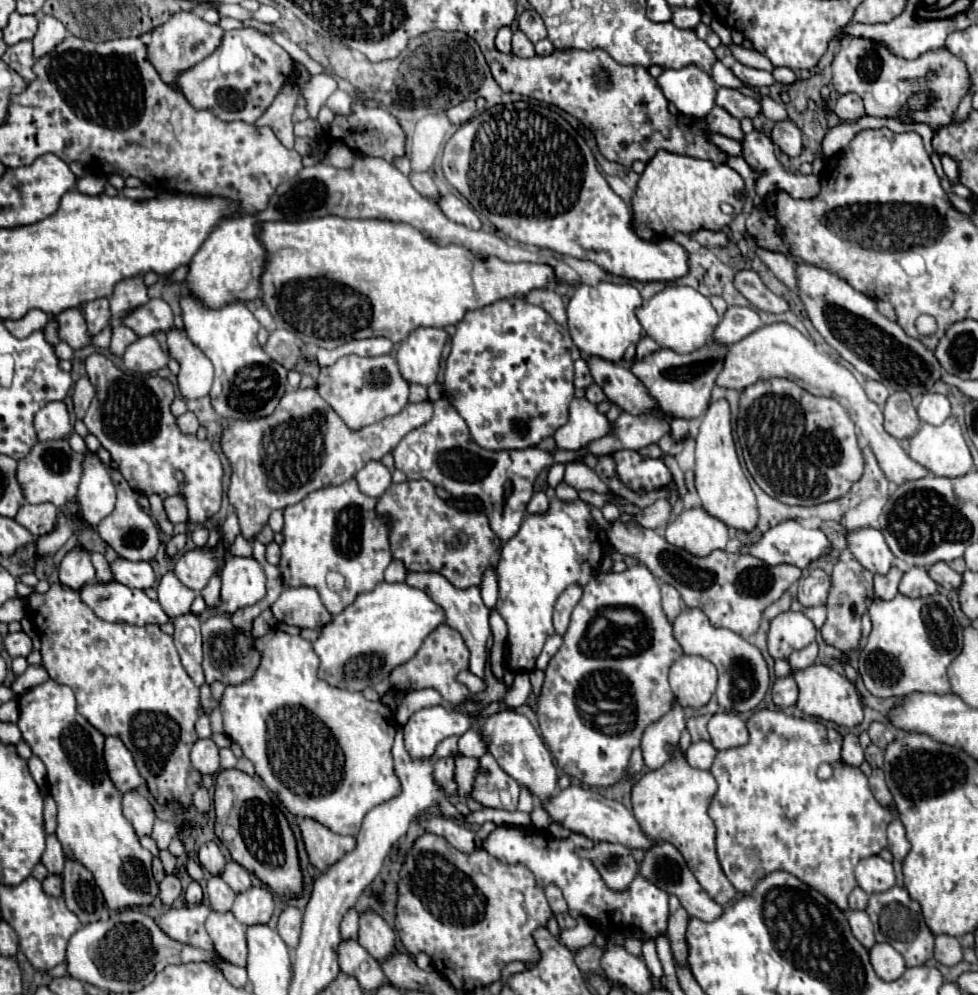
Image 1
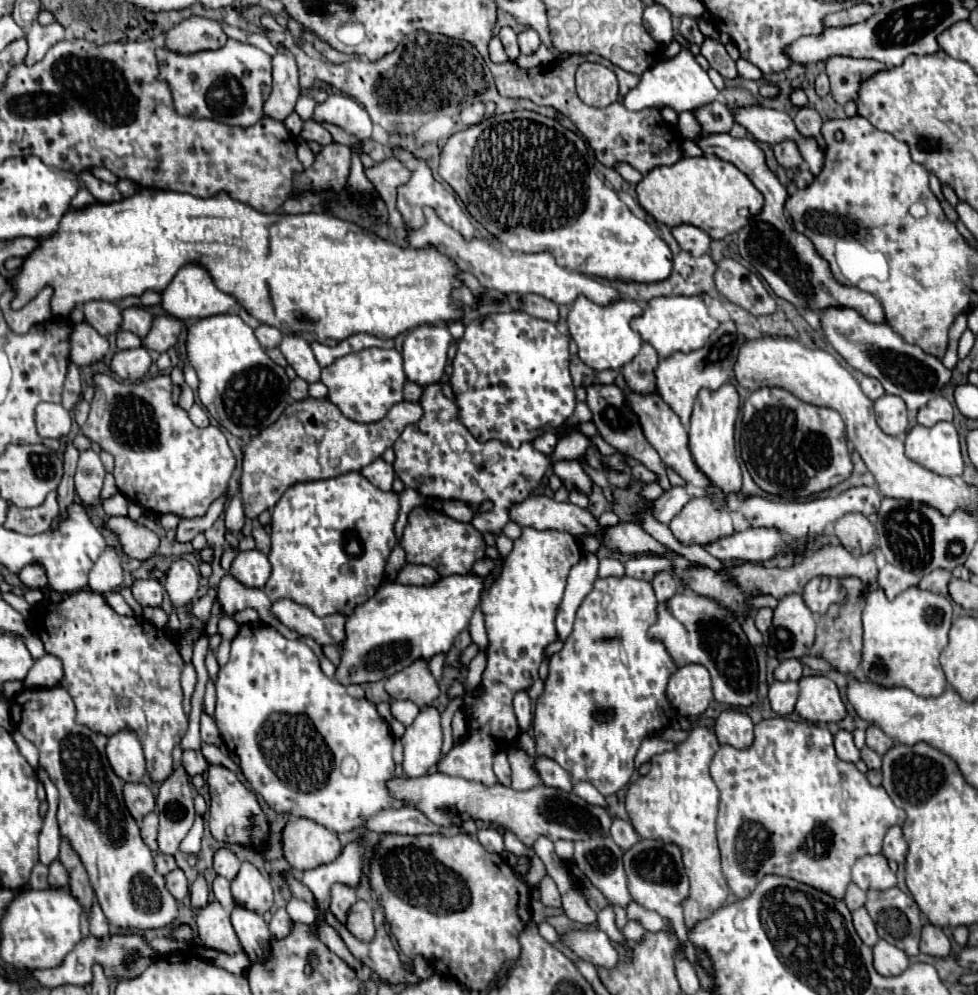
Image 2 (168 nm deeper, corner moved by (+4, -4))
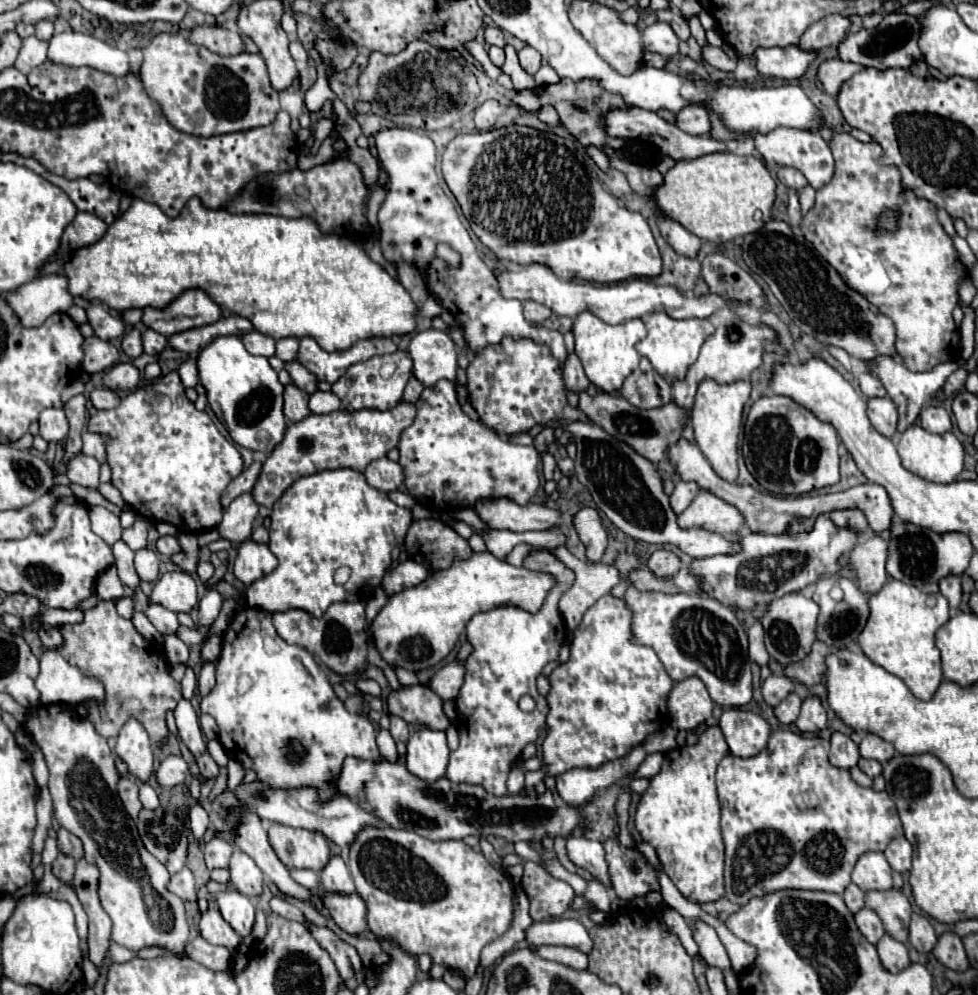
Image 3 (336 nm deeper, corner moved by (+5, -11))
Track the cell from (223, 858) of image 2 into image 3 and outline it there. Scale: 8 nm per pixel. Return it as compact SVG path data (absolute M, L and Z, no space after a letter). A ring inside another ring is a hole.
M213 838L205 846L205 864L209 870L217 868L229 868L229 860L233 854L233 846L223 838Z

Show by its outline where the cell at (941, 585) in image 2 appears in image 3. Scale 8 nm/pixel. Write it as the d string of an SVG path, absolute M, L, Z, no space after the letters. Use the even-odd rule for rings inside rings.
M945 576L939 580L939 592L949 600L953 610L961 604L961 576Z

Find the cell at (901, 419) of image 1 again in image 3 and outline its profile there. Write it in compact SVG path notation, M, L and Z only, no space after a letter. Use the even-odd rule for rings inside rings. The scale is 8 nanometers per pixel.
M873 398L867 402L867 416L871 424L881 432L885 438L893 438L897 434L897 406L891 398Z

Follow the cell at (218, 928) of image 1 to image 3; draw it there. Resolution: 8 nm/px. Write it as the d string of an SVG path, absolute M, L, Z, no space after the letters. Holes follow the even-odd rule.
M209 908L207 912L201 914L199 930L201 930L201 936L209 944L225 946L229 950L235 950L239 946L239 942L241 942L241 938L233 932L233 928L223 920L219 908Z

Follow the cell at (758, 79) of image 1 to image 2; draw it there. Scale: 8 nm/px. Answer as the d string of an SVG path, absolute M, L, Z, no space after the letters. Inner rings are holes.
M706 37L704 43L700 45L700 49L702 49L702 55L708 59L710 67L714 67L722 77L726 77L726 79L734 79L734 77L738 75L732 57L726 53L724 45L722 45L718 39Z

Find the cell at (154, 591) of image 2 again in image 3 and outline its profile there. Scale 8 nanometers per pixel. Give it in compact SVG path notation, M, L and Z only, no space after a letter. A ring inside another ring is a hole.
M149 600L149 604L147 604L147 608L145 608L145 616L151 620L151 624L153 624L161 634L175 634L177 626L179 626L177 616L175 616L171 610L167 610L165 606L161 606L161 604L157 604L157 602L151 602L151 600Z

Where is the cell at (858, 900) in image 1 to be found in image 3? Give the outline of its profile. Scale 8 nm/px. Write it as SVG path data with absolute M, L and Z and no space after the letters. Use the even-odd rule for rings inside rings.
M849 884L847 888L845 888L845 892L843 892L843 902L845 902L845 906L853 912L853 914L857 914L865 904L863 904L863 890L861 888L857 888L855 884Z

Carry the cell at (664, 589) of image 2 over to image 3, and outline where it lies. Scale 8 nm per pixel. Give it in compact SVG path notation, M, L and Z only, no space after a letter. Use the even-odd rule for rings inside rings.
M655 550L651 554L647 566L659 580L667 580L667 578L673 578L683 564L681 564L681 560L679 560L679 556L675 552Z

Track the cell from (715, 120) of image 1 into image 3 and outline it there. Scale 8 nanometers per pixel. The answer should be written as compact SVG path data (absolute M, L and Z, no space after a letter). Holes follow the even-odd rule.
M689 106L685 112L677 114L677 126L683 132L689 132L693 136L703 136L711 132L711 118L709 110L703 106Z

